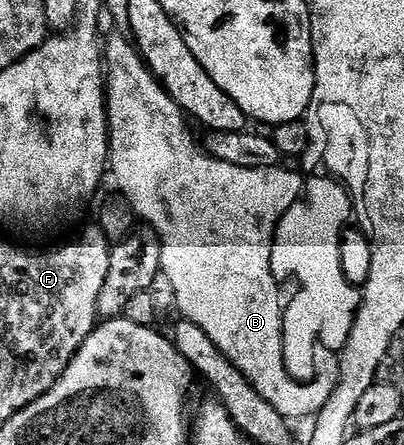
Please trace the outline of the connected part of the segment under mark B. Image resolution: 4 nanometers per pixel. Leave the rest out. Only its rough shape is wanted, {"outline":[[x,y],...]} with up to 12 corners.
{"outline":[[104,39],[111,178],[180,317],[275,412],[273,232],[302,175],[210,158],[136,45]]}

